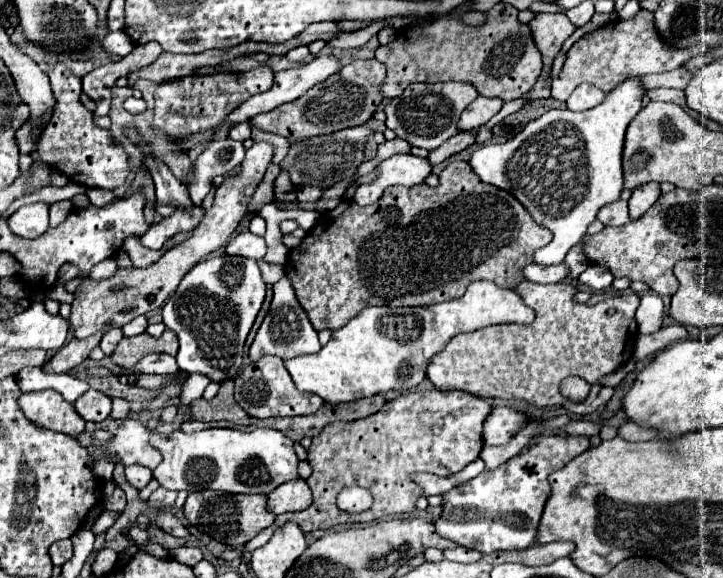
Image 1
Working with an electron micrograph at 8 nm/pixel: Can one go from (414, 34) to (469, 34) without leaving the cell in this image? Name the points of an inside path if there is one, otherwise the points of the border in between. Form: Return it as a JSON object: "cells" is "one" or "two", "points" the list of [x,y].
{"cells":"one","points":[[441,34]]}

